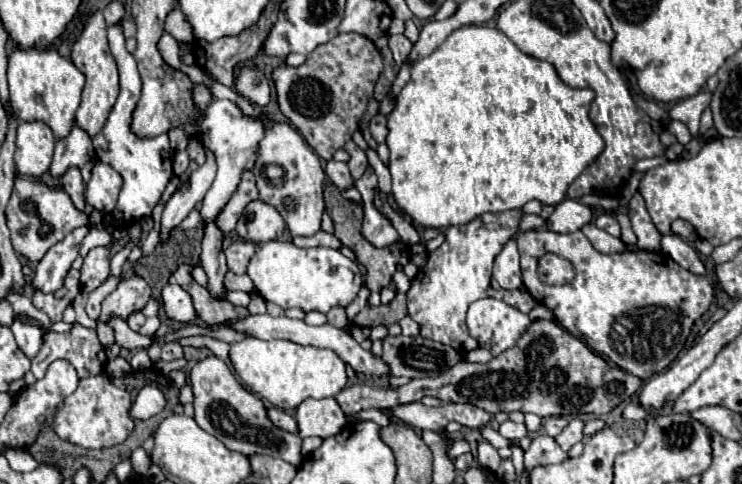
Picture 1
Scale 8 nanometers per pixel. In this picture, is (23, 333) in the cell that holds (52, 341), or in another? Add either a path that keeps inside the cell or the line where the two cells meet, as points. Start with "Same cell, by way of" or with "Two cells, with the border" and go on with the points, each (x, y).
Two cells, with the border (21, 316), (22, 321), (25, 324), (38, 326), (43, 331), (43, 343), (41, 349), (39, 350), (37, 356), (31, 359)

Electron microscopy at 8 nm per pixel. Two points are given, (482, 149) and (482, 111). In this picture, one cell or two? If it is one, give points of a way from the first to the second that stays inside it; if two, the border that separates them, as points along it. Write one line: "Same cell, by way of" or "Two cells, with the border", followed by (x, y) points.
Same cell, by way of (478, 131)

